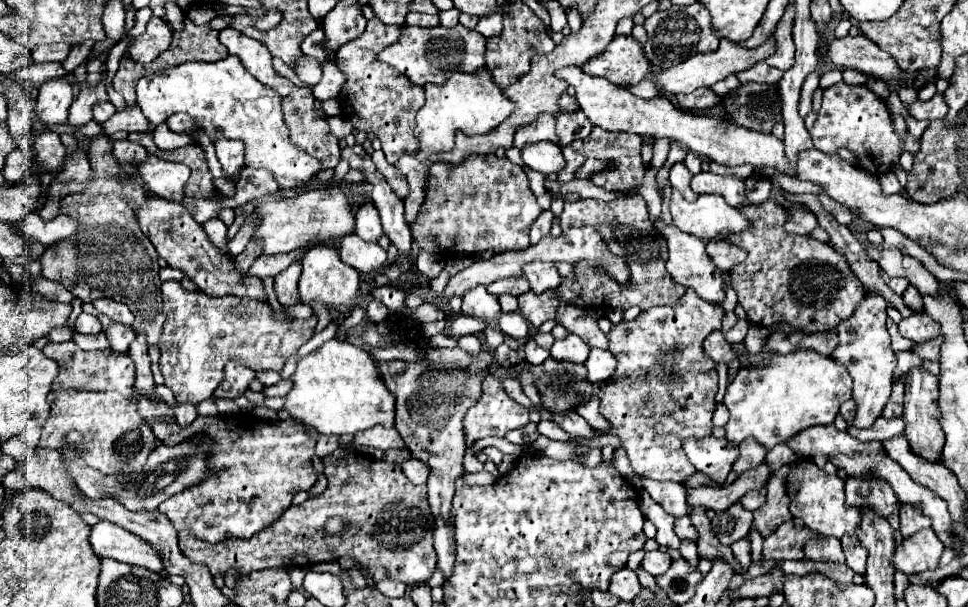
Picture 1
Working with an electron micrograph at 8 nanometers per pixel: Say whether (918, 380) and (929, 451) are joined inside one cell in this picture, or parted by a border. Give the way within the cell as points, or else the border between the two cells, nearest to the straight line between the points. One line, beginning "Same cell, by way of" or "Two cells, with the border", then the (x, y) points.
Same cell, by way of (917, 397), (923, 428)

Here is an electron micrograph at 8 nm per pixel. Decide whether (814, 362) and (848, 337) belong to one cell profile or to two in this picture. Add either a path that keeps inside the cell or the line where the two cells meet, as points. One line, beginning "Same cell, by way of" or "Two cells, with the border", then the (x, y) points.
Two cells, with the border (832, 356), (835, 360), (837, 360), (837, 362), (844, 364), (846, 366), (846, 369), (849, 371), (849, 374), (851, 375), (853, 381), (852, 399)

